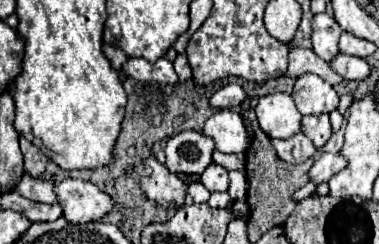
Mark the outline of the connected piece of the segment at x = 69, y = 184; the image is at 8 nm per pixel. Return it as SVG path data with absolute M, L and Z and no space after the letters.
M66 178L54 184L54 194L64 212L64 218L74 224L100 220L106 212L112 210L110 196L92 182Z

